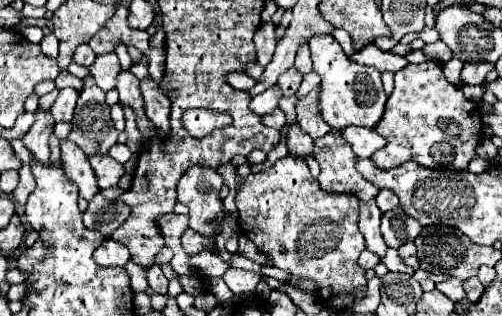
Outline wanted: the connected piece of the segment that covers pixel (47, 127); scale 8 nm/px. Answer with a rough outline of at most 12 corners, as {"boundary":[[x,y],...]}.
{"boundary":[[35,112],[23,144],[33,158],[49,164],[49,136],[55,120],[51,112]]}

